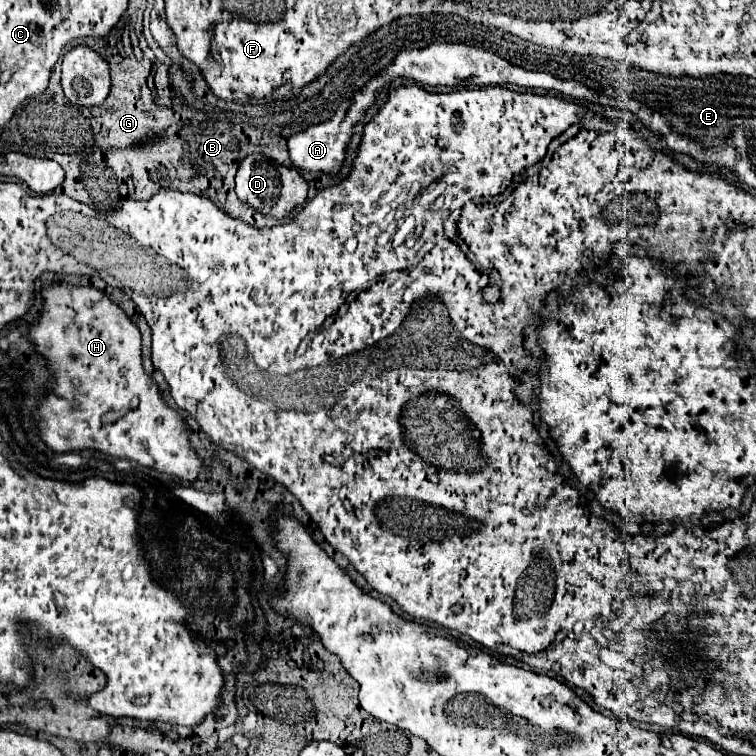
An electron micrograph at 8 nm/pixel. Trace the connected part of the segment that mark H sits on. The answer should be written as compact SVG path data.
M46 287L44 313L40 323L32 327L30 337L56 373L52 393L36 413L36 419L40 419L40 431L46 435L42 441L48 447L58 453L98 449L114 457L128 457L144 467L170 473L182 481L194 481L198 477L202 465L186 439L184 421L160 399L158 387L148 385L148 375L144 373L140 359L140 331L104 293L94 287Z

